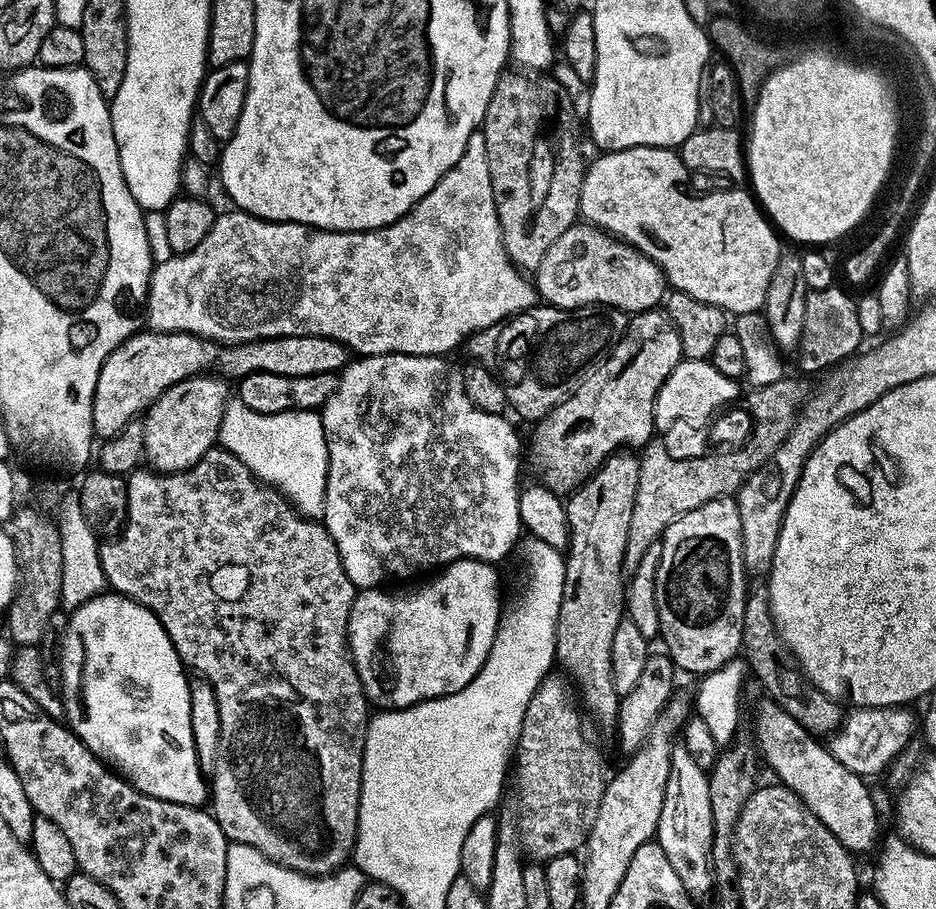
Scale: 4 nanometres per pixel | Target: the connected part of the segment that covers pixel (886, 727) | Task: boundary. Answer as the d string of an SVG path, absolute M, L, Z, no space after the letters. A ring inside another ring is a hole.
M856 706L844 717L844 723L836 729L830 740L834 758L842 762L848 770L859 776L871 778L879 772L887 773L890 765L902 755L905 755L912 735L918 732L918 716L912 713L908 706L894 708L865 708Z

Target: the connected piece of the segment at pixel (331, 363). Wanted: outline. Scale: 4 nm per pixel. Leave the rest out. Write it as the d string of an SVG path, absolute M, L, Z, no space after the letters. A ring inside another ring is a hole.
M138 330L111 352L99 372L92 406L93 433L102 440L113 437L130 421L147 413L167 388L209 370L219 370L228 378L249 376L255 372L302 377L339 374L348 363L350 350L347 346L325 336L279 336L225 346L189 332Z

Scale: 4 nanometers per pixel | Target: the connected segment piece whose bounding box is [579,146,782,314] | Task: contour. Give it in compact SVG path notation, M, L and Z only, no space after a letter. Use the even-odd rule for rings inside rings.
M634 146L633 148L617 148L615 152L601 151L600 157L589 166L588 172L583 173L584 181L581 186L579 215L593 228L600 228L604 232L616 237L617 240L631 244L644 256L649 256L664 272L664 279L677 292L690 294L690 298L698 298L707 304L713 304L716 308L723 308L725 313L759 313L764 306L766 290L770 286L770 278L778 266L782 255L780 248L781 237L777 229L770 223L769 217L762 211L761 205L751 195L739 192L739 187L732 186L729 192L708 192L705 196L691 196L683 192L684 176L680 162L679 151L670 148L655 148L654 146Z

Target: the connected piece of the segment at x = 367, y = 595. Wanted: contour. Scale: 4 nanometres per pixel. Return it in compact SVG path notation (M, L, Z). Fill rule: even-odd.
M456 560L447 568L437 571L433 580L420 584L417 588L408 588L405 592L387 592L387 587L377 586L357 591L356 601L352 603L352 609L348 615L348 648L352 652L352 660L360 675L360 681L364 687L369 701L381 709L410 708L414 704L421 704L423 700L435 700L437 696L449 696L458 690L462 690L480 672L481 666L488 661L488 655L492 649L492 643L497 629L502 624L500 616L500 576L497 569L485 560Z

